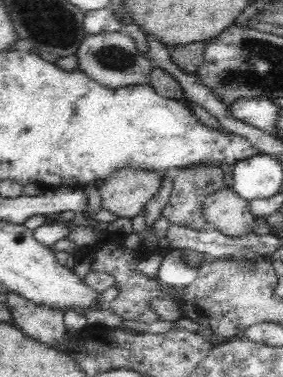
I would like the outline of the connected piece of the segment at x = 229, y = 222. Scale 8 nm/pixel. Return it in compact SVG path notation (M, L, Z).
M227 188L211 193L204 200L202 217L228 237L252 234L256 218L250 212L248 202Z

